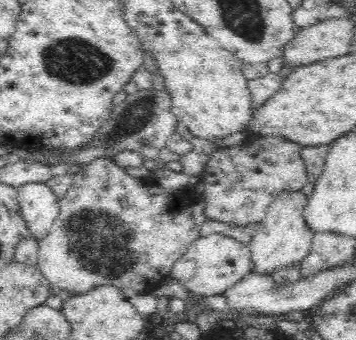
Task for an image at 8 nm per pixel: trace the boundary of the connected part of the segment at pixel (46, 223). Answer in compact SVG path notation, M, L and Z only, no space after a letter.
M24 183L16 188L19 212L37 241L51 231L60 211L60 199L46 183Z

